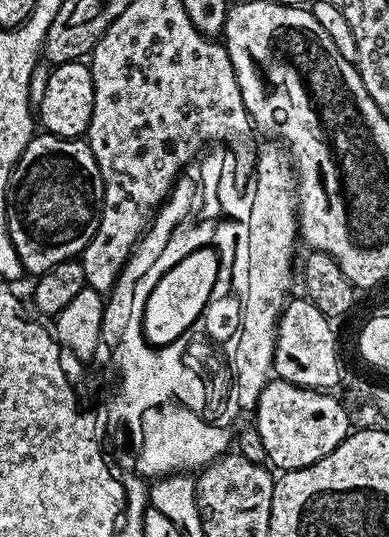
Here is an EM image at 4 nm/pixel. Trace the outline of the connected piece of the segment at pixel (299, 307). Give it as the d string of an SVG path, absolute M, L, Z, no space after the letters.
M307 297L292 298L280 311L280 323L276 326L276 347L272 368L275 377L281 382L298 384L311 390L331 391L332 386L339 387L340 382L340 350L336 347L336 330L333 319L327 318Z

